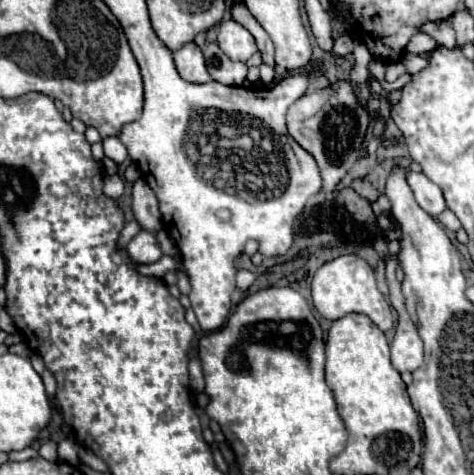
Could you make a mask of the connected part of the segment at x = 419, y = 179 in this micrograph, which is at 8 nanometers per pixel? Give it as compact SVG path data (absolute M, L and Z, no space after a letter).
M407 172L407 182L415 194L417 204L429 212L431 216L439 216L445 210L445 200L441 194L441 188L437 184L433 184L425 174L417 174L417 172Z

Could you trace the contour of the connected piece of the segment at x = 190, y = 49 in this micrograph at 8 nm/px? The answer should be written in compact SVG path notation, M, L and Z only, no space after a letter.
M193 42L185 44L181 50L177 50L173 54L173 58L175 58L177 72L183 80L195 82L195 84L203 84L203 82L211 80L207 66L205 66L205 60L203 60L203 54Z

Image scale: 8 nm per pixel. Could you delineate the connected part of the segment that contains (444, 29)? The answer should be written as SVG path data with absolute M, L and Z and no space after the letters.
M443 20L443 22L429 22L429 24L425 24L421 30L427 32L427 34L433 34L433 36L437 38L437 42L439 42L441 46L447 46L449 50L453 50L453 48L457 46L457 42L455 42L455 32L453 32L453 28L451 28L445 20Z

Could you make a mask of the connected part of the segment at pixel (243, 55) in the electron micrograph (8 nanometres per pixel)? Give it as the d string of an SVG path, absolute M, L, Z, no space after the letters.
M225 20L219 24L217 43L231 60L239 62L247 62L257 52L255 38L235 20Z

